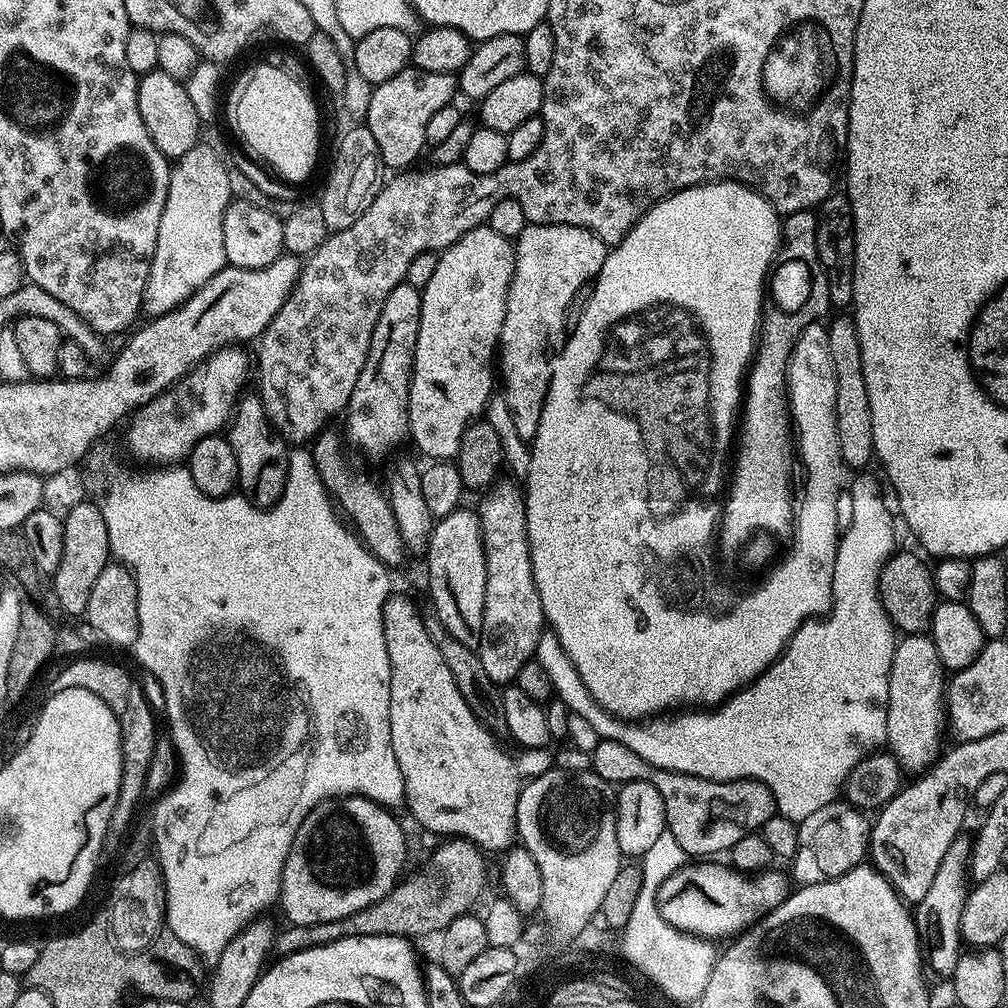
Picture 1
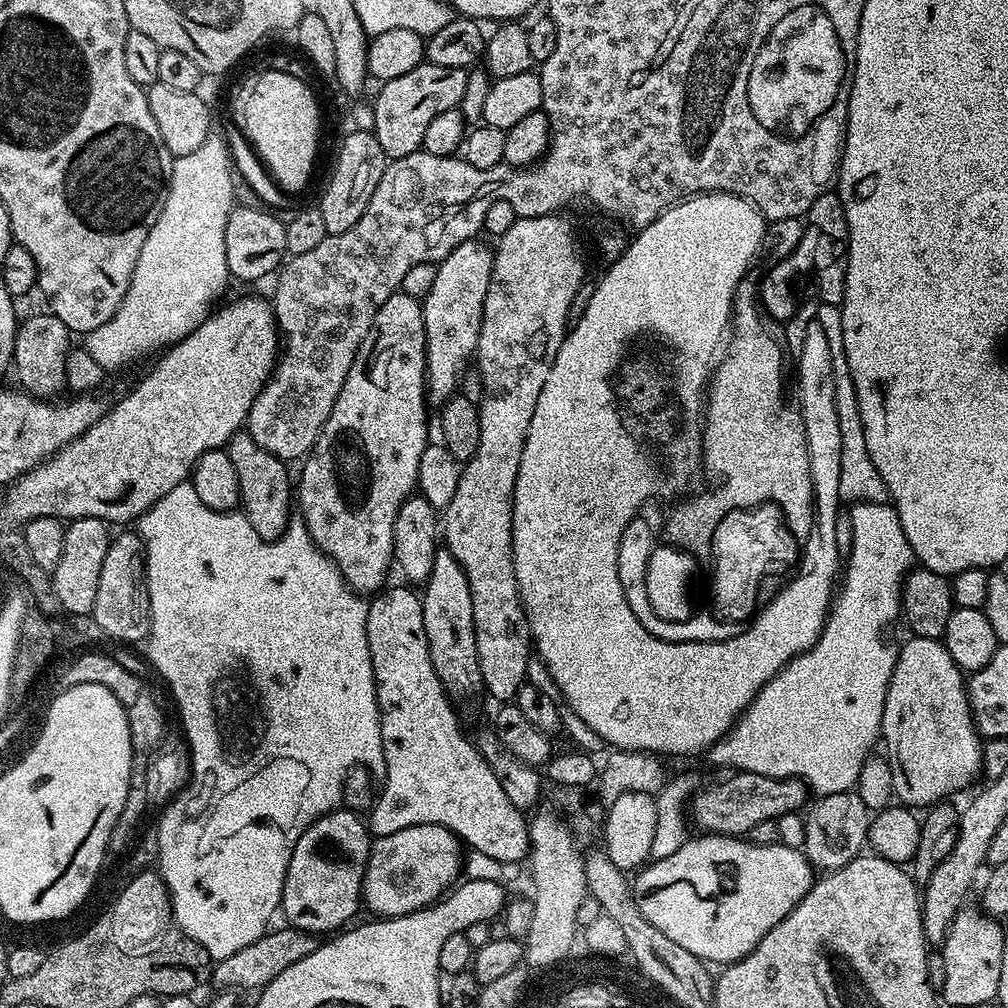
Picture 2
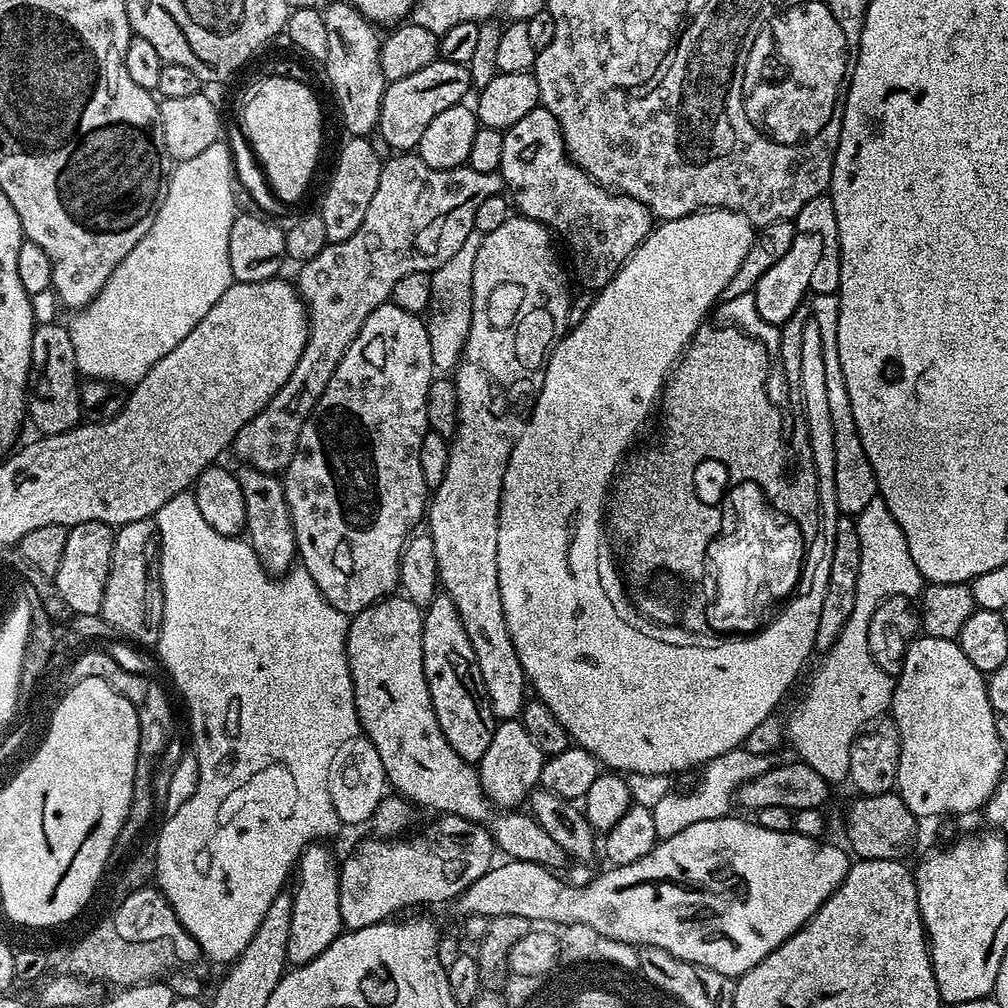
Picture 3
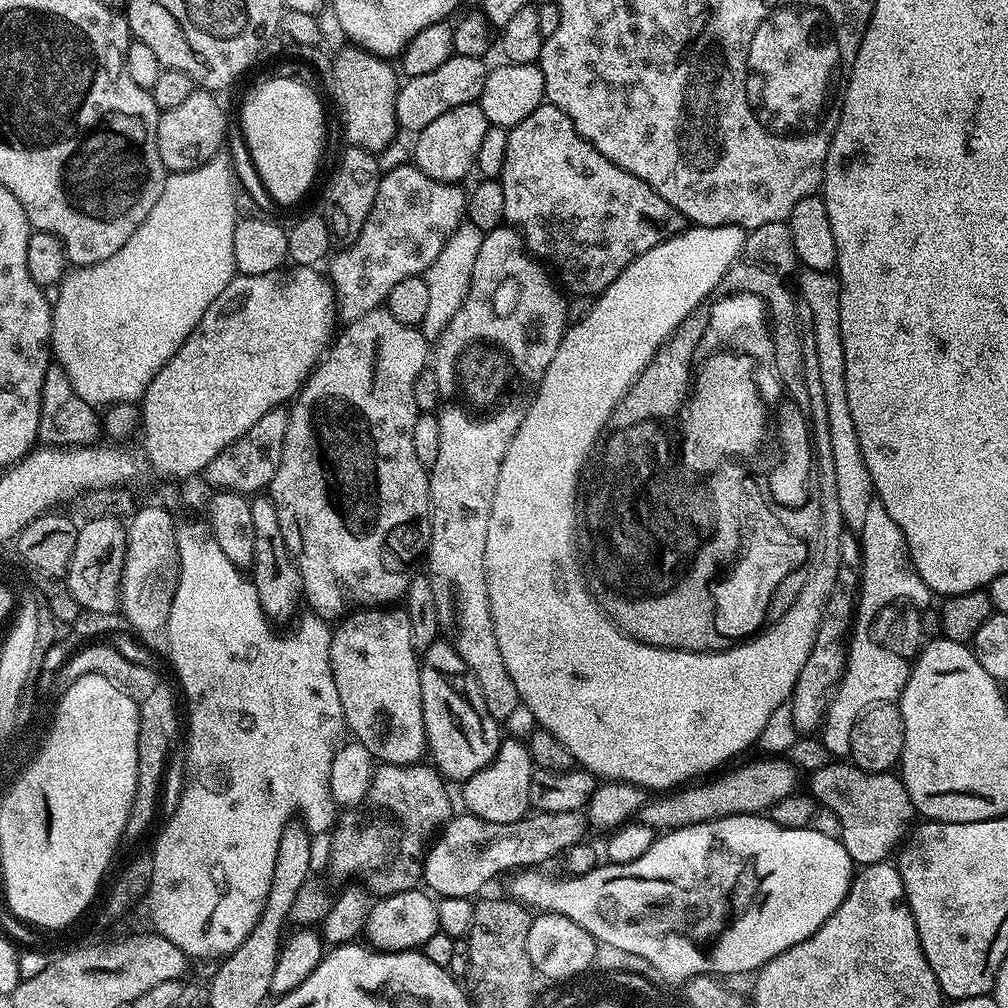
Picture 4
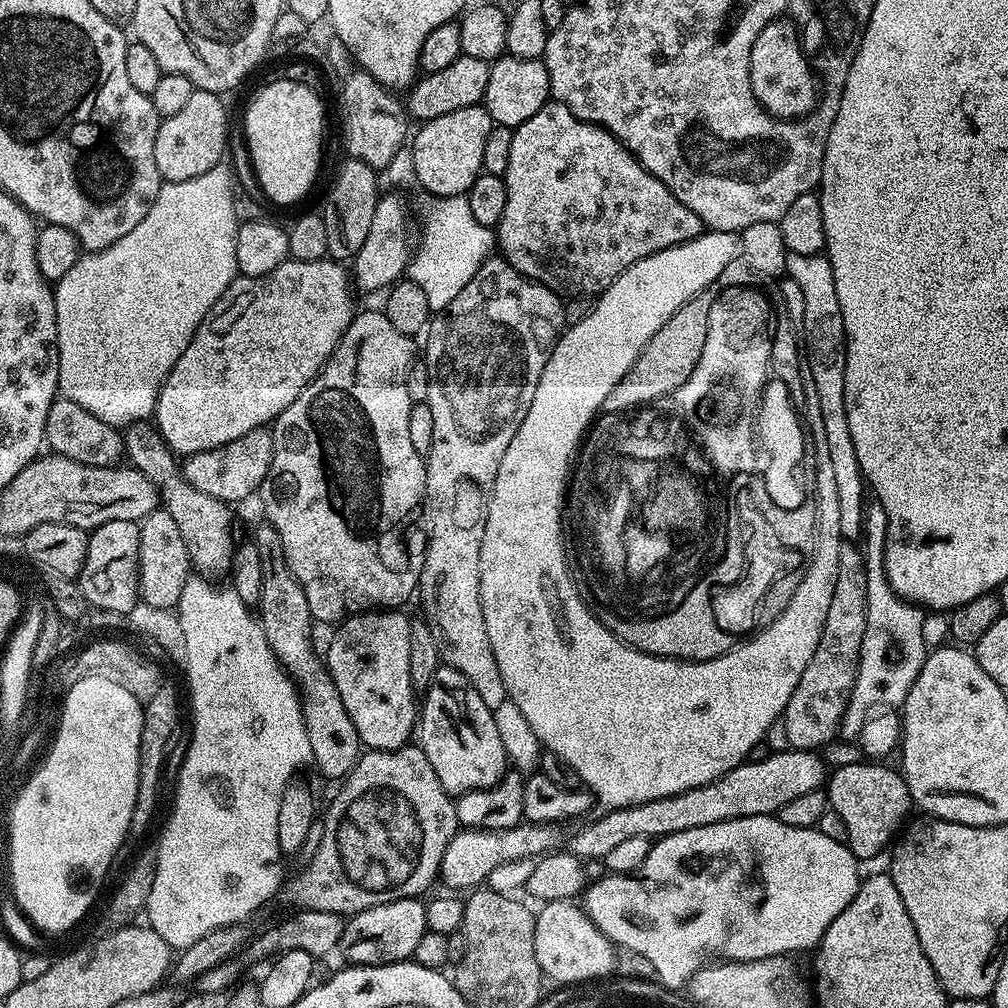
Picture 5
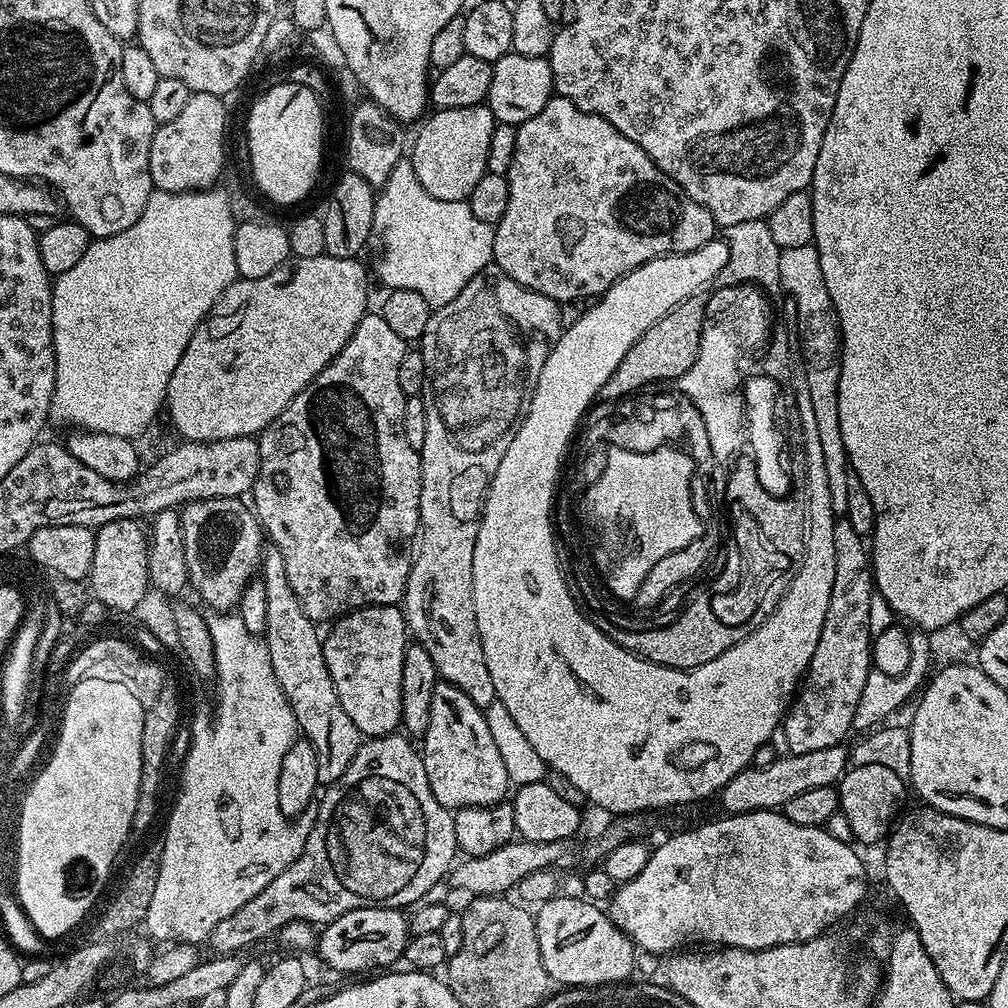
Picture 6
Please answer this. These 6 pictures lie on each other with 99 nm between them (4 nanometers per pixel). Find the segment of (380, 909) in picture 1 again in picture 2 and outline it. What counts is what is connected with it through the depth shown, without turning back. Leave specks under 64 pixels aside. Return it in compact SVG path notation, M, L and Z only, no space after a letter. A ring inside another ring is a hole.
M283 926L275 932L269 930L258 942L250 946L242 946L238 954L230 954L230 958L215 961L216 969L212 972L213 989L216 992L241 990L240 988L256 988L263 990L271 980L278 978L282 970L294 966L294 962L302 962L302 958L310 958L314 950L318 950L322 940L315 932L303 932L291 926Z

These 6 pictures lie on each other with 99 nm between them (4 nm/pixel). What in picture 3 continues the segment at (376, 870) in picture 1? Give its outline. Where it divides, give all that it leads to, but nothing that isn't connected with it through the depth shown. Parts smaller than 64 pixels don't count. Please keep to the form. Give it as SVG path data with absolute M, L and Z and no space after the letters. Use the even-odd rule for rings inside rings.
M317 842L308 845L300 854L294 869L296 888L292 898L292 917L290 918L290 942L288 943L288 964L299 966L308 964L326 946L330 946L340 937L344 928L342 914L338 910L338 894L340 893L340 869L338 860L332 857L327 843Z

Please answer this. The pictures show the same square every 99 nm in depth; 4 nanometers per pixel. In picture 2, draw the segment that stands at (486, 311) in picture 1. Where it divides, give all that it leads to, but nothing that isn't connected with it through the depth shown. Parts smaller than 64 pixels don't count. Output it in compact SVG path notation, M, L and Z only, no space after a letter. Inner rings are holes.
M473 238L462 242L445 260L439 261L434 287L422 301L426 330L426 388L431 403L436 406L457 395L460 375L476 354L494 255L493 249L487 248L482 241Z

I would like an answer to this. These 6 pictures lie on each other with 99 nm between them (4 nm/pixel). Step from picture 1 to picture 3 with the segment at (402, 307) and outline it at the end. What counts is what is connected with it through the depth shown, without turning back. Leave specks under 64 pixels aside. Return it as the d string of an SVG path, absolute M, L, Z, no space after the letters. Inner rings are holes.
M391 302L378 306L370 314L370 318L366 318L362 330L358 330L358 338L350 342L350 350L342 354L342 362L338 362L338 370L334 370L330 382L326 382L326 390L322 390L322 398L318 398L314 410L308 416L308 421L302 426L300 441L294 458L290 458L290 466L282 473L286 502L290 506L290 518L294 526L299 563L310 574L310 578L314 578L326 602L330 602L334 610L344 613L349 618L397 591L400 582L400 555L404 549L404 543L408 541L410 533L417 527L415 524L425 519L430 490L422 478L420 451L422 450L422 438L430 430L426 418L426 398L433 379L434 369L427 323L417 313L402 310L402 306L394 306Z

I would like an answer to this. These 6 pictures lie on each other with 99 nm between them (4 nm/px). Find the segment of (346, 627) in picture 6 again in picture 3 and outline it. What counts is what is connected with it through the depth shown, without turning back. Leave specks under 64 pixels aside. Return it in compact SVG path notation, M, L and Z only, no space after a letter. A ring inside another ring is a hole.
M393 594L386 596L376 604L371 604L366 610L357 612L351 617L348 625L348 637L346 638L346 654L348 655L348 665L350 666L350 674L354 682L354 706L356 713L360 719L360 731L370 742L374 744L374 748L378 750L378 755L382 758L382 764L385 766L385 778L387 783L405 800L413 805L421 804L424 808L433 808L436 814L445 814L461 816L464 819L484 822L491 812L494 812L493 805L489 804L484 796L484 791L480 785L480 773L469 761L462 759L458 754L454 754L454 750L450 746L450 742L446 742L446 738L442 734L442 730L438 726L438 718L434 714L434 706L430 702L430 694L426 686L426 674L422 666L422 626L424 625L424 613L418 606L414 606L414 602L410 602L403 594Z

